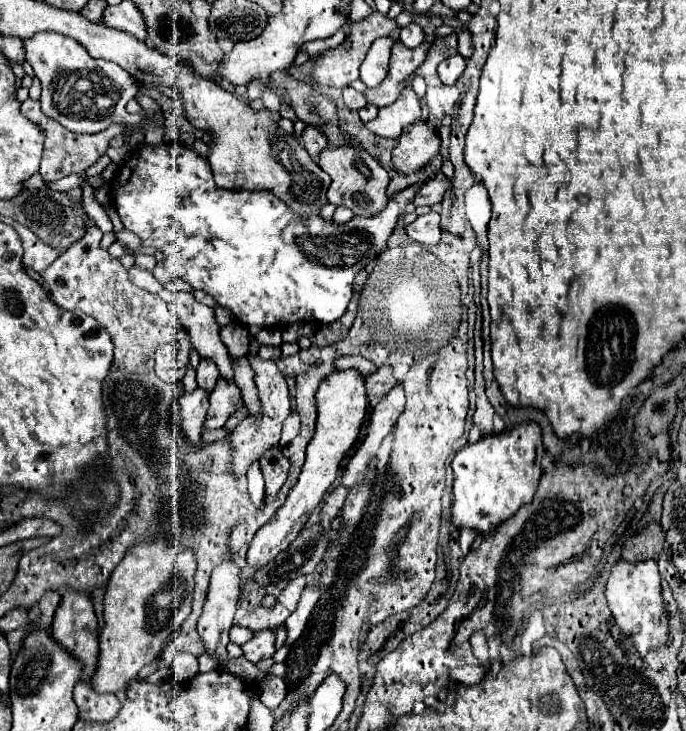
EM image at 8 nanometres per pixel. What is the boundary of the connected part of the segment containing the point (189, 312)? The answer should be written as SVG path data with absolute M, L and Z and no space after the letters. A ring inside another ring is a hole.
M178 292L174 306L198 354L202 358L214 360L220 370L220 376L226 380L232 380L234 372L230 364L230 354L224 342L220 340L220 326L216 322L214 310L208 308L206 304L196 302L190 292Z

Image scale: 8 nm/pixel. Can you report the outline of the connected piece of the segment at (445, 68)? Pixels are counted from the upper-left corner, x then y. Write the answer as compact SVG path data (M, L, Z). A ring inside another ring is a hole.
M454 54L454 56L446 58L444 62L440 62L440 66L438 66L438 76L440 76L442 84L452 86L452 84L456 84L456 80L462 76L464 68L466 68L466 60L464 60L460 54Z

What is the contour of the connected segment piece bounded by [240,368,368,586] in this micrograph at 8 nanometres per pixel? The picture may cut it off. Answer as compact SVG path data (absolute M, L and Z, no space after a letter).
M356 368L348 370L336 370L330 376L324 378L316 392L316 406L318 406L318 422L316 422L316 434L308 444L306 450L306 462L300 472L300 478L296 486L290 490L286 502L280 506L280 510L274 514L270 522L266 522L250 542L246 560L248 566L240 572L240 580L244 586L244 580L252 580L254 574L272 562L282 550L286 550L298 536L298 532L308 522L310 514L318 508L318 504L324 500L324 496L332 490L338 474L344 454L354 446L358 432L366 418L368 408L368 396L366 396L366 380Z

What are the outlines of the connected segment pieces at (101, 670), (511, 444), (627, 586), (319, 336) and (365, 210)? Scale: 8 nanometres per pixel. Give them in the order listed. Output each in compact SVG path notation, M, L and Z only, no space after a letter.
M164 540L152 544L136 544L124 556L124 560L112 572L104 594L104 628L100 630L98 638L98 666L92 678L92 686L94 690L98 690L98 694L118 694L122 688L128 688L134 678L138 678L138 672L144 666L158 658L162 646L168 642L168 636L172 636L172 632L180 628L180 624L184 622L184 618L188 618L192 610L194 570L194 554L190 550L178 550L176 546L168 546Z
M520 424L510 432L490 434L476 444L466 444L456 452L452 460L454 470L454 504L452 526L458 530L470 528L476 534L488 534L492 528L512 518L518 508L532 502L542 470L540 460L544 456L540 426Z
M620 560L606 584L606 600L612 610L612 616L620 628L620 632L630 638L634 648L638 650L640 658L646 658L650 650L656 650L660 644L666 644L670 638L668 632L668 610L662 598L662 588L660 588L660 572L654 560L650 562L638 562L630 564L626 560Z
M350 300L348 310L346 310L346 314L344 314L342 318L338 318L336 322L330 322L330 324L318 328L318 332L314 334L314 344L318 344L318 346L328 346L328 344L332 344L332 342L342 340L342 338L348 334L352 322L354 322L356 308L358 308L358 300Z
M340 146L336 150L332 150L332 148L322 150L320 168L332 178L332 184L328 188L330 204L346 206L356 216L364 216L364 218L380 214L380 210L386 208L386 202L388 202L386 188L390 184L390 174L380 166L380 162L376 158L372 158L360 146Z

